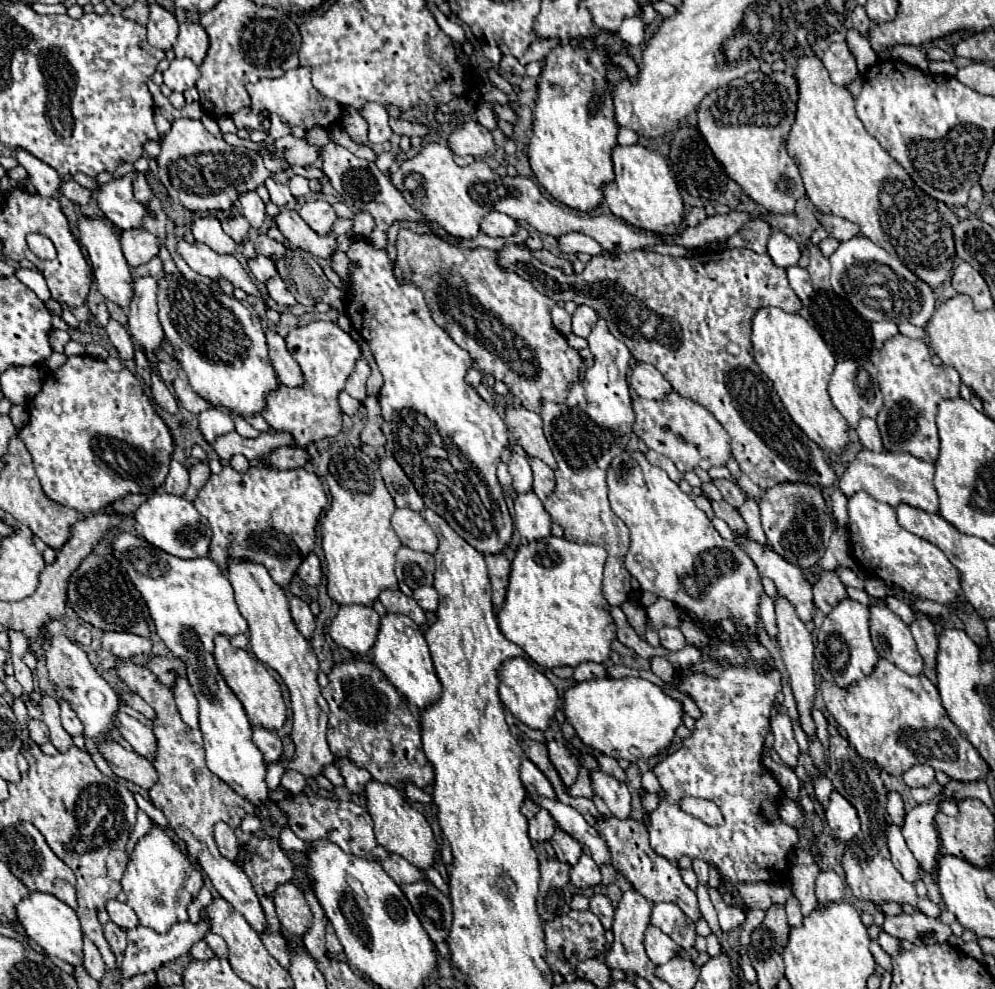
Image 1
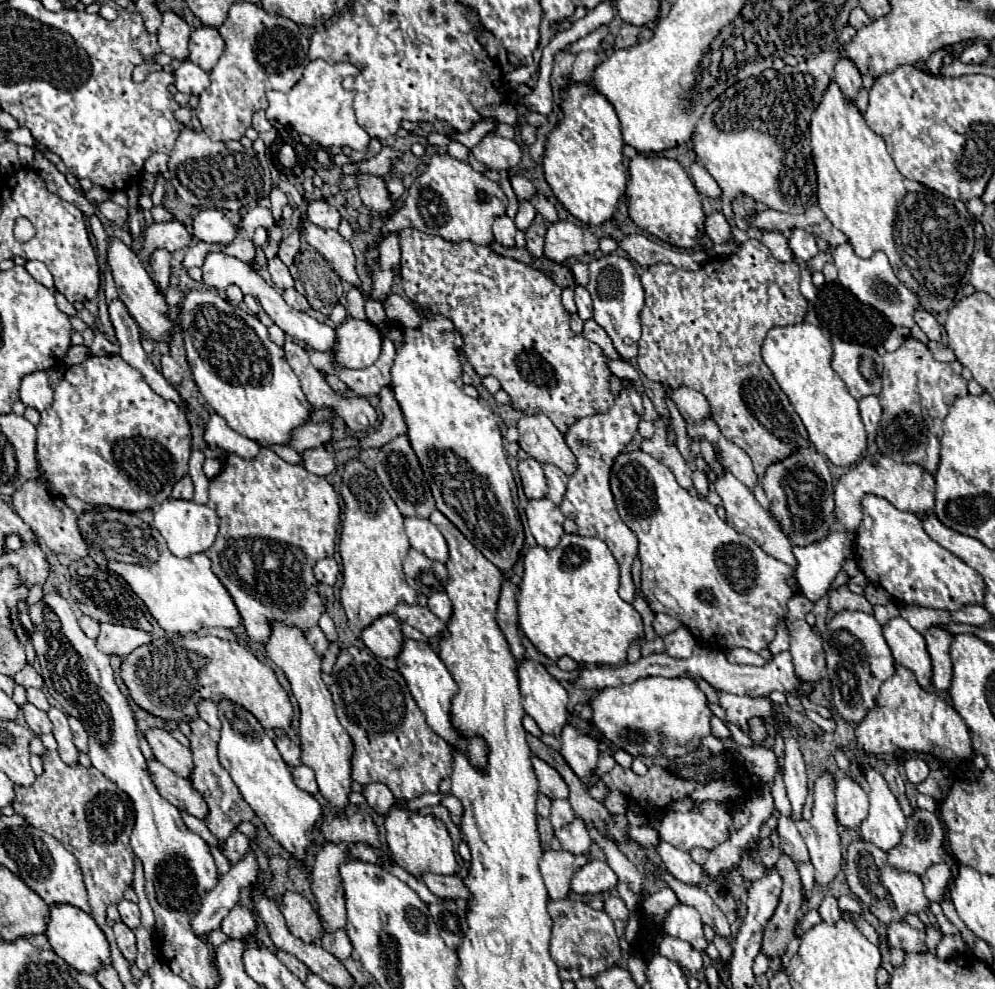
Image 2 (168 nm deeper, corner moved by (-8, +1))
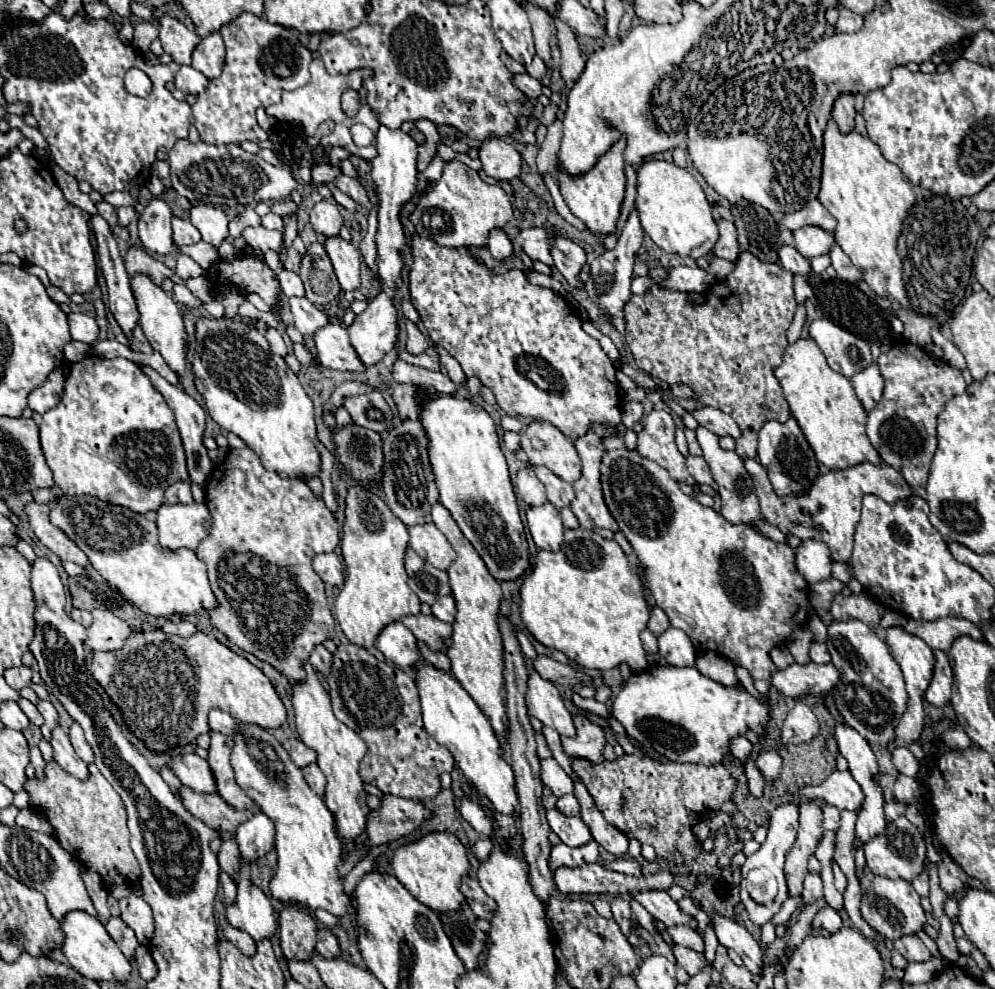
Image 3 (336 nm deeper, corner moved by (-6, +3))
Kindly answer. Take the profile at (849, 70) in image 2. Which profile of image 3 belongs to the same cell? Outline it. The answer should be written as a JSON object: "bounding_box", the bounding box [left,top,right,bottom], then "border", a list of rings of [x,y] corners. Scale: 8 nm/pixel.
{"bounding_box":[832,92,856,132],"border":[[[850,92],[840,94],[836,98],[836,102],[834,102],[832,116],[834,116],[840,132],[850,132],[854,128],[854,116],[856,116],[856,110],[854,110],[854,94],[850,94]]]}

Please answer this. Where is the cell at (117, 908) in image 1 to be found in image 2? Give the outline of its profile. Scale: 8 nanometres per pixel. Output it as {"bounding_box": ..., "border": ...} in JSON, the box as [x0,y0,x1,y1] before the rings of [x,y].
{"bounding_box":[118,900,140,930],"border":[[[120,900],[118,910],[120,910],[120,916],[122,916],[122,922],[128,928],[136,930],[140,926],[140,908],[138,908],[138,904],[134,904],[130,900]]]}

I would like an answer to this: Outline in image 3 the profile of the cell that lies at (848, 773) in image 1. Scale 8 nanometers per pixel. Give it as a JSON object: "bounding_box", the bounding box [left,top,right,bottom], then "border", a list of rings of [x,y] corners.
{"bounding_box":[860,866,926,940],"border":[[[868,866],[864,868],[860,876],[860,886],[862,886],[862,918],[886,940],[896,940],[906,934],[916,934],[918,930],[924,928],[926,916],[920,906],[920,896],[914,890],[914,886],[906,880],[890,880],[876,876]]]}

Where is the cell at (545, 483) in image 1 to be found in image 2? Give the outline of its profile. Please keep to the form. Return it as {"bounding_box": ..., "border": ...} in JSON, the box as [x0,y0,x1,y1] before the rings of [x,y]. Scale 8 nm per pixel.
{"bounding_box":[542,464,568,504],"border":[[[542,464],[542,470],[546,474],[546,480],[548,480],[548,498],[554,502],[554,504],[560,504],[562,498],[564,498],[564,492],[566,492],[566,484],[568,484],[568,476],[552,466],[552,464]]]}

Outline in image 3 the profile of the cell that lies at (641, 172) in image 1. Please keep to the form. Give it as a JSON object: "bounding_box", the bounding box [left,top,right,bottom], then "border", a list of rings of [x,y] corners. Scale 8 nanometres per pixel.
{"bounding_box":[636,160,718,258],"border":[[[646,160],[638,168],[636,190],[636,210],[640,214],[642,228],[664,252],[690,256],[694,250],[698,250],[700,258],[714,248],[718,228],[704,190],[688,170],[666,160]]]}

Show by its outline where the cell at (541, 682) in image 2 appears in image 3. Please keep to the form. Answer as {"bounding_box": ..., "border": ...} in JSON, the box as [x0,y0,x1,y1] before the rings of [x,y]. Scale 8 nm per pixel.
{"bounding_box":[526,670,574,736],"border":[[[532,670],[528,678],[526,706],[530,716],[538,718],[544,726],[554,728],[560,736],[574,736],[572,716],[566,710],[558,688],[550,680],[544,680],[536,670]]]}

